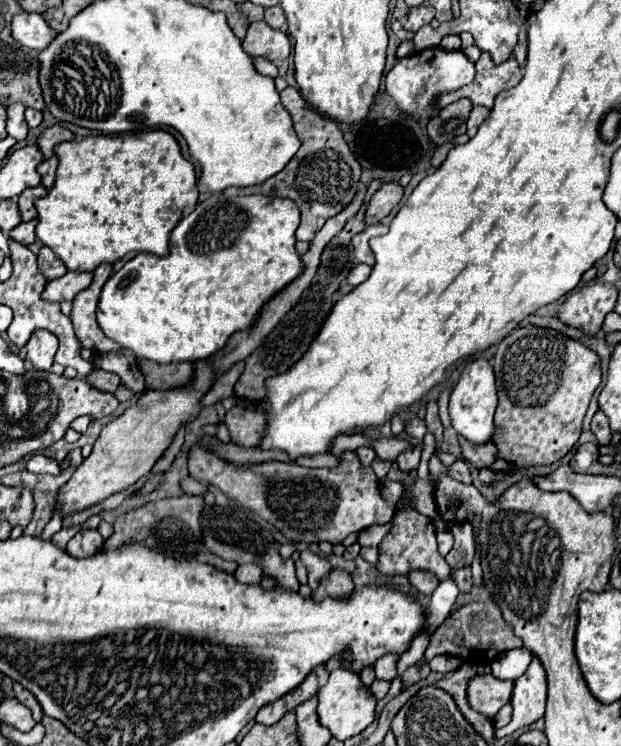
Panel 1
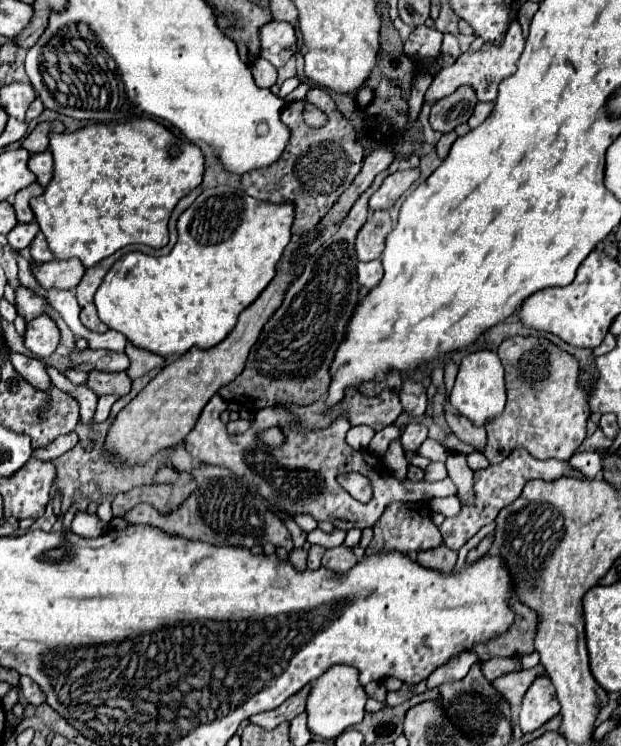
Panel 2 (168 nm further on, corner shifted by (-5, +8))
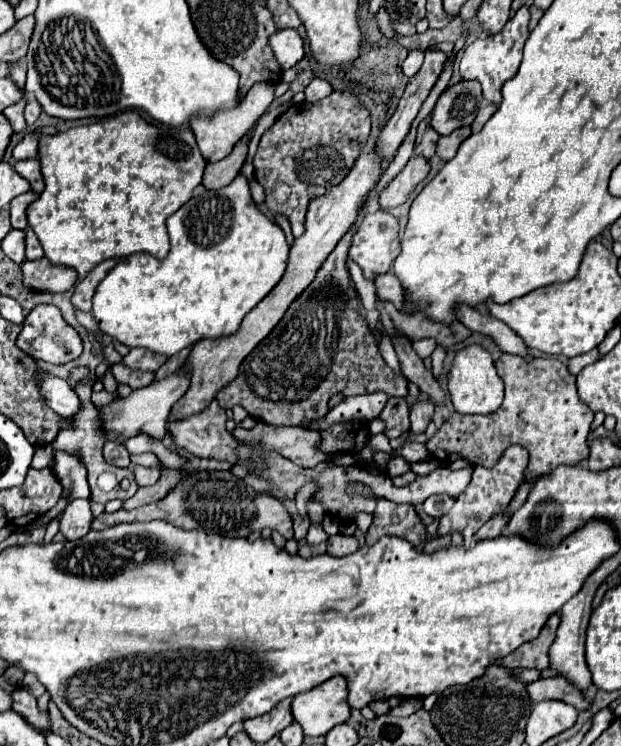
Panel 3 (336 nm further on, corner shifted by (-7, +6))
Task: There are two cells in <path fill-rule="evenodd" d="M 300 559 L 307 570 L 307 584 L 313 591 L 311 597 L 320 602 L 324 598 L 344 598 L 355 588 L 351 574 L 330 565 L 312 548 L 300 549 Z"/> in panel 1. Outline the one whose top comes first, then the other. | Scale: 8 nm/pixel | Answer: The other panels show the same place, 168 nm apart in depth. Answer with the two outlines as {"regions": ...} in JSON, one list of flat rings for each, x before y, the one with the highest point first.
{"regions":[[[302,548,300,550,300,559,307,570,307,584,314,592,318,584,320,584,320,580,332,570,333,566,330,565,331,563,329,563,327,559,319,556,318,552,315,551,316,554,314,555,314,553,312,553,314,549,312,548]],[[333,567,320,580,320,584,318,584,311,597,317,602,324,600,324,598,344,598,350,595,354,588,351,574,344,569]]]}

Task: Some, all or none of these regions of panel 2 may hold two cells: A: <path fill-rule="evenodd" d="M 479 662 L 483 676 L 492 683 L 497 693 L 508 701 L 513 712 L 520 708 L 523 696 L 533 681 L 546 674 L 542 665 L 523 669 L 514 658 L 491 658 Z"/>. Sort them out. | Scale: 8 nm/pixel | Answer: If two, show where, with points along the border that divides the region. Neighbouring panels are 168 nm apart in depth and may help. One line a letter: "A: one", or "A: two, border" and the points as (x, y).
A: two, border (521, 669), (503, 672), (490, 681)

